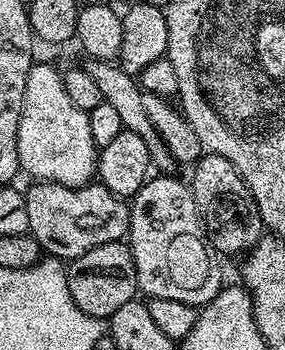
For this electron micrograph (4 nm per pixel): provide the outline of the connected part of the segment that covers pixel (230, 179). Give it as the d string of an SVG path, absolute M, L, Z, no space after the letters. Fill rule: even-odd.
M206 152L193 165L189 186L204 223L204 232L218 254L245 253L263 237L265 228L252 193L237 169L220 154Z

